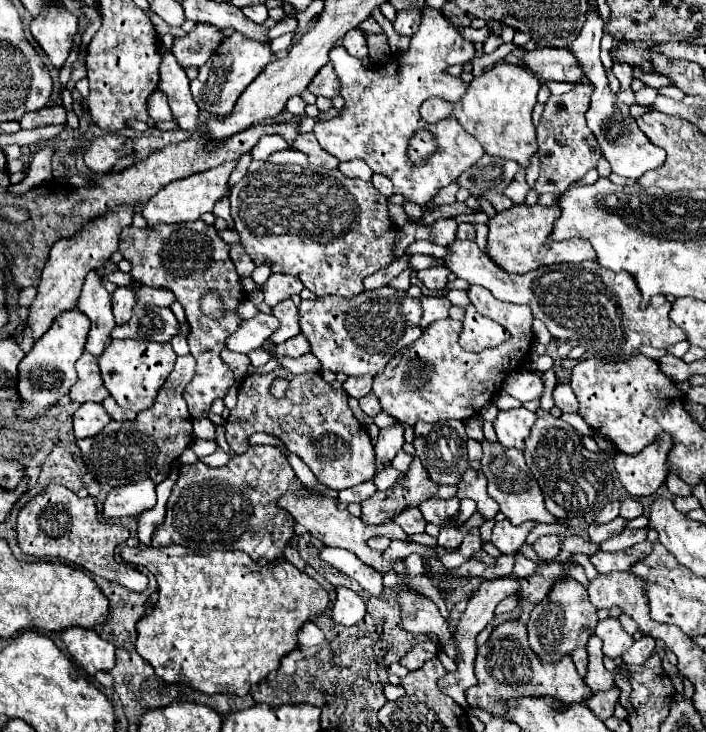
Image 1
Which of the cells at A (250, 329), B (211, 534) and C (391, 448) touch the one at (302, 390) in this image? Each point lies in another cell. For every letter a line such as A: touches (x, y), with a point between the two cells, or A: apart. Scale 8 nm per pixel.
A: apart
B: touches (244, 451)
C: touches (374, 457)

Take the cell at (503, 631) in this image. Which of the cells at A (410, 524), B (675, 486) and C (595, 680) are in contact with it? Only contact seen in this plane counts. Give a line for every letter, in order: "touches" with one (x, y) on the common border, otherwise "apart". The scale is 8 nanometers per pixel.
A: apart
B: apart
C: touches (587, 685)

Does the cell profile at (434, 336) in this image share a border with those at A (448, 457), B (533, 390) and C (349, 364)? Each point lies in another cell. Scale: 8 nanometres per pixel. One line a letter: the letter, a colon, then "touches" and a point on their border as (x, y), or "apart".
A: touches (438, 421)
B: touches (509, 374)
C: touches (396, 353)

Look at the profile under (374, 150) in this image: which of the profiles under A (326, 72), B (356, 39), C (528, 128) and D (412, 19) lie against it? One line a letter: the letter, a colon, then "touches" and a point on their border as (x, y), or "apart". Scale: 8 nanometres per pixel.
A: touches (337, 76)
B: touches (348, 51)
C: touches (468, 133)
D: touches (419, 24)

